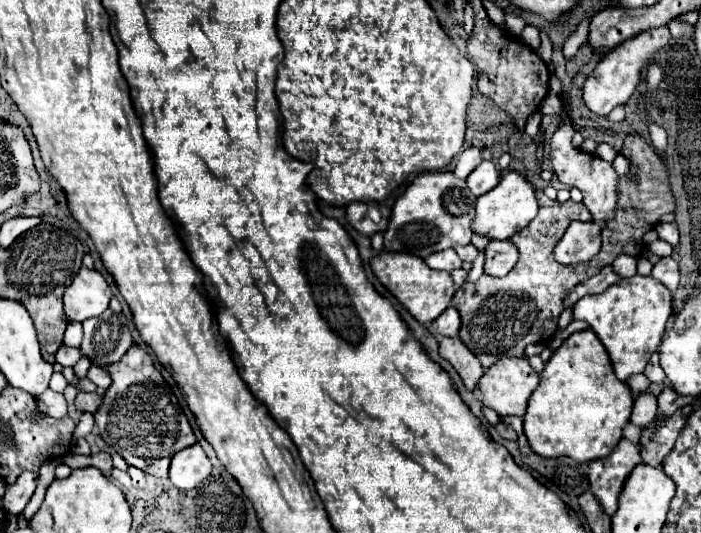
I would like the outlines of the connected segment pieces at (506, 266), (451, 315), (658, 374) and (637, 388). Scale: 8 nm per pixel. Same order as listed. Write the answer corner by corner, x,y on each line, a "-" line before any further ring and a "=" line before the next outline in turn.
492,239
486,249
484,249
484,255
486,255
486,261
484,261
484,273
488,275
506,275
516,259
518,259
518,251
516,247
512,247
510,241
498,241
498,239
=
452,305
432,323
428,323
428,331
436,337
456,337
458,329
460,329
460,315
=
654,353
654,355
650,357
650,361
648,361
646,369
644,369
644,375
646,375
652,383
662,383
662,379
666,377
666,375
664,375
664,371
662,371
662,367
660,367
658,353
=
638,373
638,375
632,375
628,381
628,387
638,395
638,393
644,393
646,389
648,389
648,385
650,385
650,381
642,375
642,373

